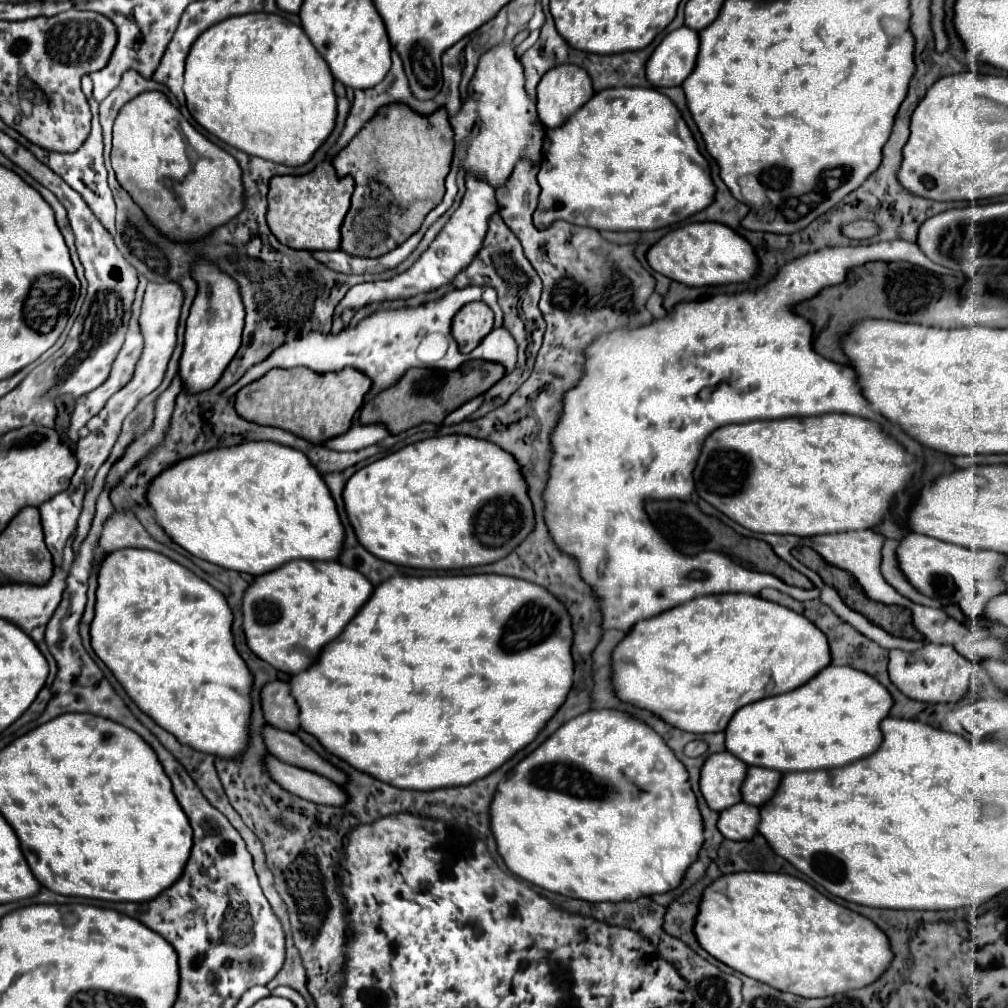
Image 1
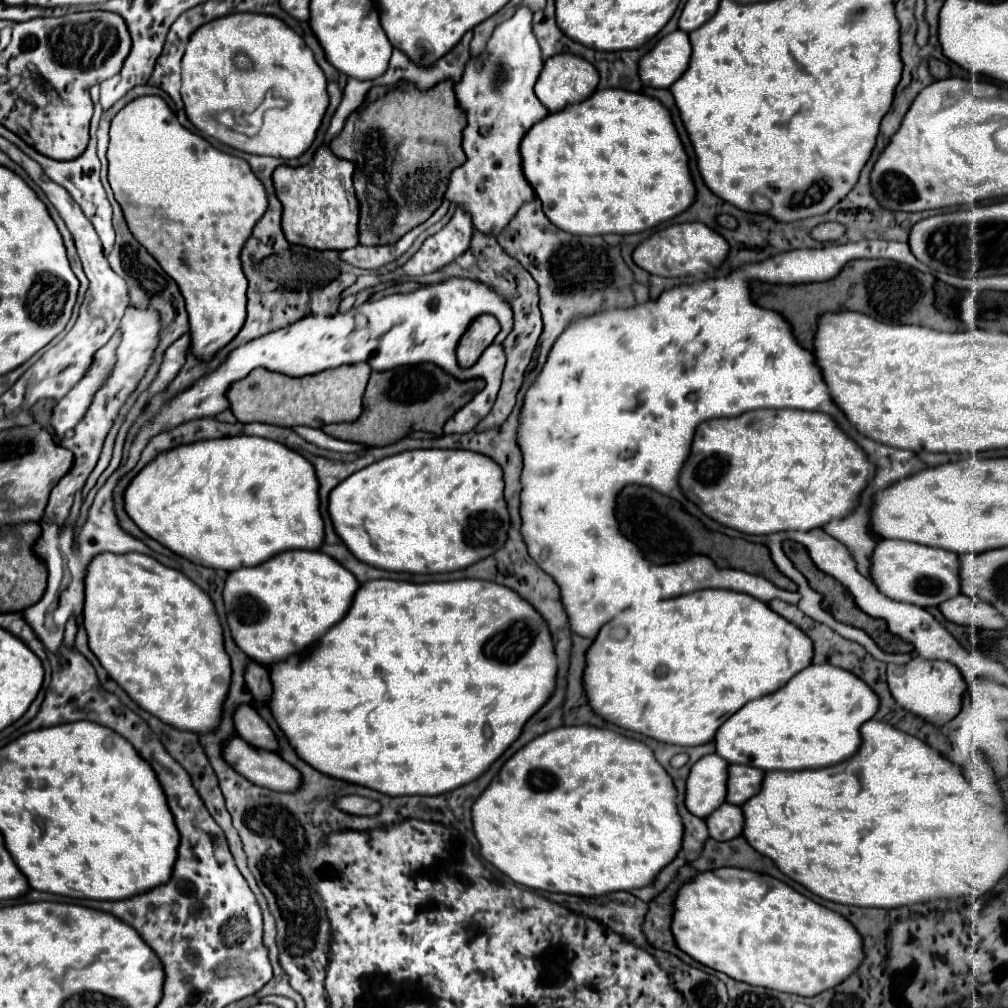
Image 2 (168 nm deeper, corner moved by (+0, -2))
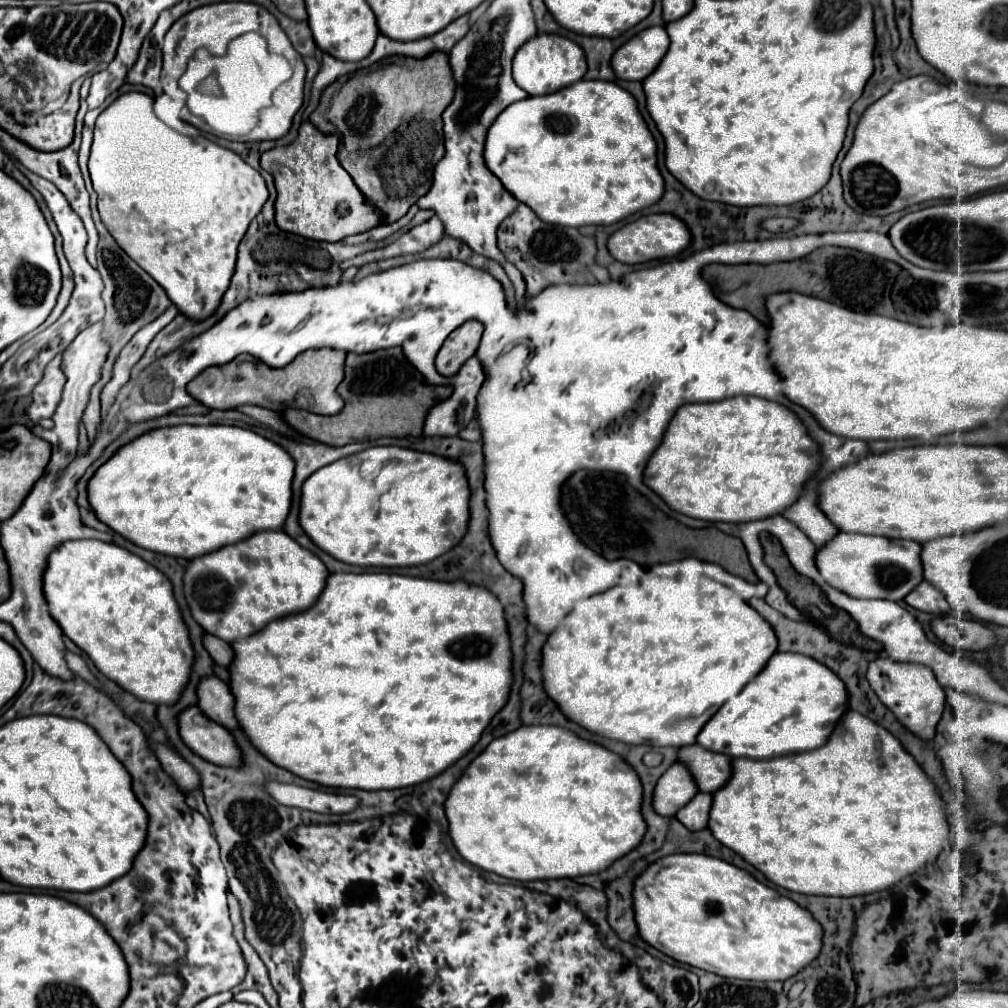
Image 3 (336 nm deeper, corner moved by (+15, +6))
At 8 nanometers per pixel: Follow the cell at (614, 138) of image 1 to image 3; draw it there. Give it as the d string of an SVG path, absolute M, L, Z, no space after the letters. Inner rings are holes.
M579 80L559 92L509 104L487 132L483 158L515 200L533 208L543 222L557 226L615 224L655 204L665 186L657 170L655 140L637 110L635 98L605 80Z

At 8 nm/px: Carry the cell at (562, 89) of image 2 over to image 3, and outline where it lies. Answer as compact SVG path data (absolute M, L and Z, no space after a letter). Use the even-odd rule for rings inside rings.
M537 34L527 40L513 58L513 80L519 88L523 88L529 96L541 96L557 92L577 80L583 78L587 72L587 62L583 48L571 42L569 38L557 34Z

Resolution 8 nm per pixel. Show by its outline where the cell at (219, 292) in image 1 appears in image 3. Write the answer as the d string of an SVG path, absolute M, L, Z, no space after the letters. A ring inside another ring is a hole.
M141 92L121 94L95 122L95 138L89 156L89 174L97 192L101 222L117 244L163 286L179 312L203 320L219 306L235 272L237 246L251 220L261 212L269 190L261 174L233 150L203 136L189 138L163 124L153 112L153 98Z

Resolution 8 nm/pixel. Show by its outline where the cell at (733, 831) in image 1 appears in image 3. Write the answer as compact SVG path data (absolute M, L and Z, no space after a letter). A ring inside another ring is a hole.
M697 792L697 796L675 814L675 818L689 830L703 830L707 828L707 822L709 822L711 804L713 804L713 798L709 794Z

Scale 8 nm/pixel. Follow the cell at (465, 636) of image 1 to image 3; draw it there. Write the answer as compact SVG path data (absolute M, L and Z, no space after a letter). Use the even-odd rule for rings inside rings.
M371 572L371 574L329 574L327 582L325 582L325 588L323 592L319 594L317 602L303 610L303 612L297 612L297 614L291 614L291 616L285 616L281 620L275 620L273 624L267 624L261 632L257 632L257 636L249 636L249 640L241 640L237 644L231 644L233 648L233 662L229 666L229 676L231 676L231 692L233 692L233 698L237 700L237 720L241 720L241 730L243 734L249 738L249 742L263 754L267 756L267 760L273 760L273 764L293 772L295 776L303 778L303 780L311 780L311 782L317 782L321 786L327 786L327 788L359 788L359 790L395 790L395 788L405 788L405 786L415 786L415 784L421 784L437 774L441 774L443 770L447 770L451 764L455 764L461 756L465 756L475 744L477 740L481 738L483 730L487 728L487 724L491 722L491 718L503 708L503 704L507 702L507 696L509 696L509 688L511 688L511 648L509 648L509 634L507 634L507 624L505 624L505 618L503 618L503 608L501 608L501 602L485 588L481 586L469 586L465 582L437 582L437 580L425 580L425 578L411 578L411 576L399 576L399 574L379 574L379 572Z

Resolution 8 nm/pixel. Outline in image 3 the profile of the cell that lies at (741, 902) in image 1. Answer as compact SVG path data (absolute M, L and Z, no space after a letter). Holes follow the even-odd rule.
M669 854L649 864L633 882L633 910L643 942L681 964L725 978L787 980L813 962L821 950L821 926L805 908L757 882L745 870L707 854Z

